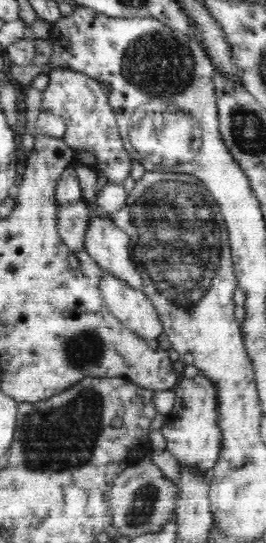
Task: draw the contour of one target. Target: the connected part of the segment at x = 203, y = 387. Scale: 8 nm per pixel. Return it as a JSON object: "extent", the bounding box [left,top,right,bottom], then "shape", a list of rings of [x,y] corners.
{"extent":[161,371,222,473],"shape":[[[199,371],[189,381],[181,376],[172,389],[176,395],[176,402],[161,427],[166,450],[177,459],[181,468],[192,467],[198,469],[198,473],[210,472],[218,460],[222,442],[222,435],[217,426],[219,418],[215,384]]]}

